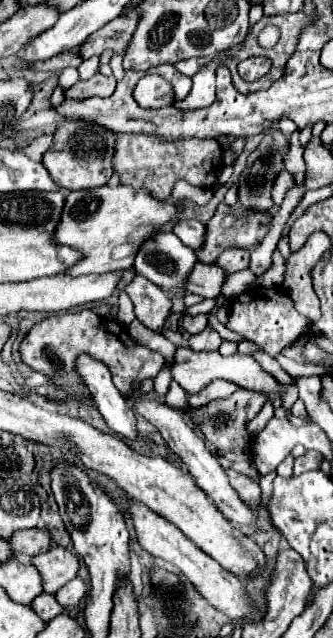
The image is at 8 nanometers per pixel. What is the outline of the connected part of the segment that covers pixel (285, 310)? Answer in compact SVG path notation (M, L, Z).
M252 286L250 290L238 294L232 300L230 318L226 322L226 328L240 334L246 340L256 342L266 354L278 356L280 350L290 346L296 338L300 338L306 332L308 324L310 324L310 320L306 316L302 316L300 312L296 312L292 298L282 288Z

